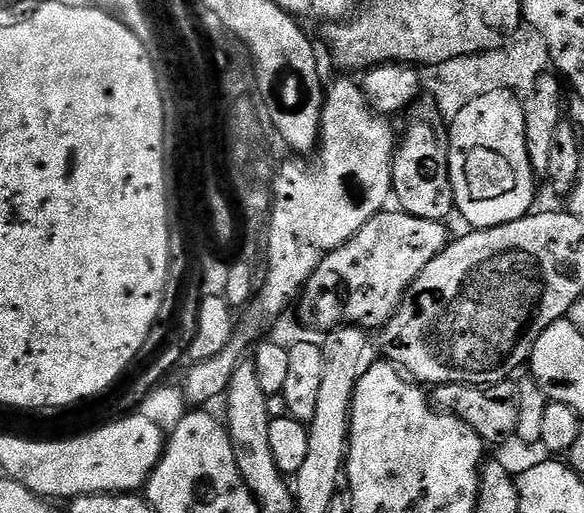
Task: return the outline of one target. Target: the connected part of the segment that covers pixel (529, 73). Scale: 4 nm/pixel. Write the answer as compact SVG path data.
M529 31L501 50L462 55L438 65L422 67L419 72L419 84L425 93L429 93L428 98L441 113L444 122L450 123L465 109L465 105L469 105L473 97L497 91L530 91L537 77L546 74L550 65L551 54L545 39Z

